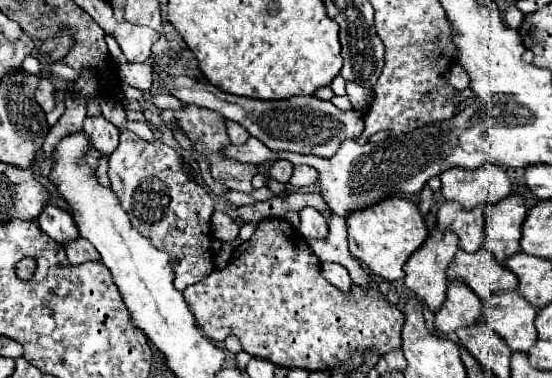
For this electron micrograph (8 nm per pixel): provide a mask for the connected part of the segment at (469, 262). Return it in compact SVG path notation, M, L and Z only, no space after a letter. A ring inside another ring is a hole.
M484 247L478 249L476 253L466 253L466 251L460 249L454 255L454 261L450 263L450 269L448 269L448 281L452 281L452 279L466 283L482 301L488 299L492 293L518 289L518 279L504 265L500 265L498 261L494 261L494 255L488 249L484 249Z

